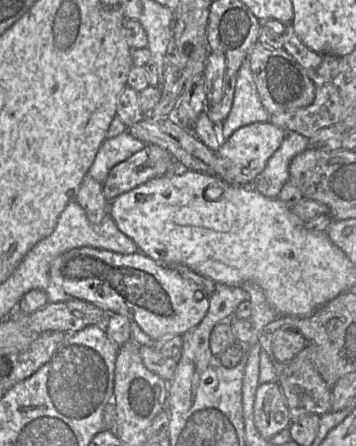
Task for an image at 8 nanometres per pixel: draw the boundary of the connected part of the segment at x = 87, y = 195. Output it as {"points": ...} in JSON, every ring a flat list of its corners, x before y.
{"points":[[88,174,80,184,73,201,82,207,89,221,94,224,102,222,109,216,110,201,103,194,103,185]]}

